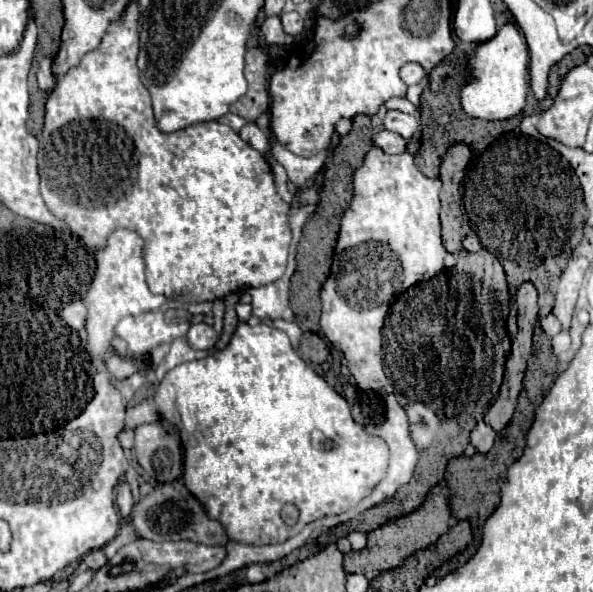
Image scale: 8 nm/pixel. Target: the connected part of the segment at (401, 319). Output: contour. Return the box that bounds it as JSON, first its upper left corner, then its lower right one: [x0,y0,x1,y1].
[340,248,510,534]

